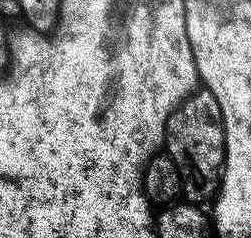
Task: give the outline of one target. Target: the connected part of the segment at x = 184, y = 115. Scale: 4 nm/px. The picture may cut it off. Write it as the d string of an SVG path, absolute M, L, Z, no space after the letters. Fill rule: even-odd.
M194 90L169 117L163 150L175 168L179 168L184 201L189 204L212 203L221 188L221 175L225 173L225 121L219 100L215 100L209 90Z

